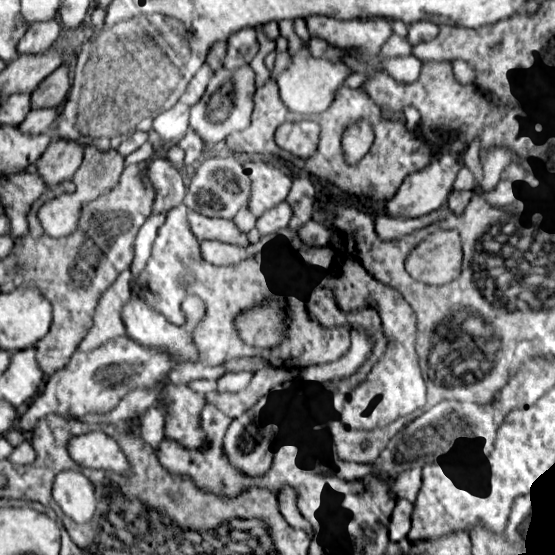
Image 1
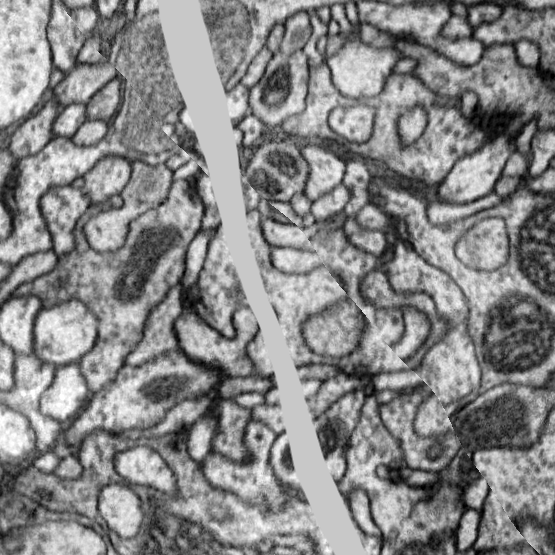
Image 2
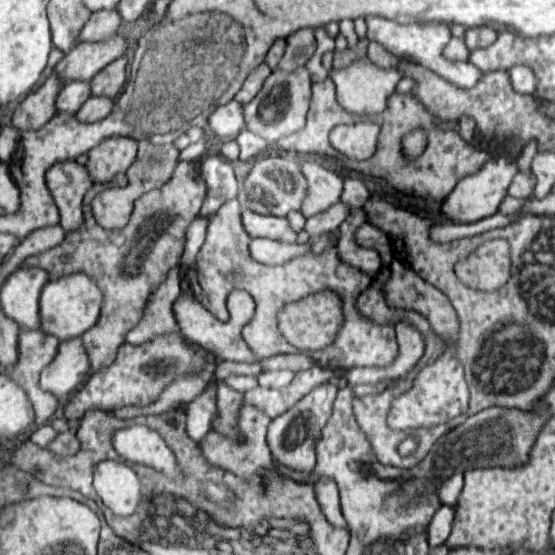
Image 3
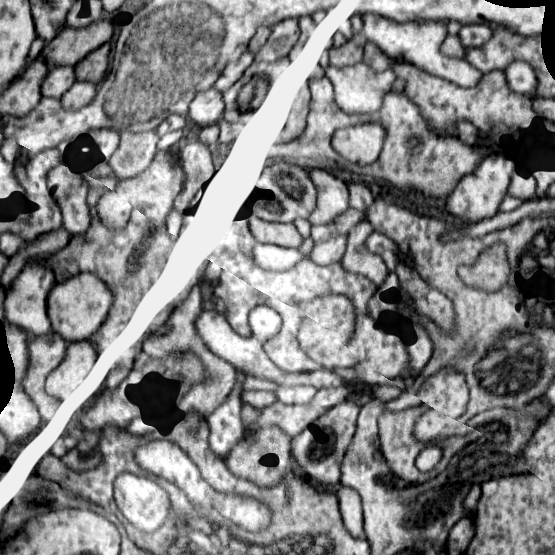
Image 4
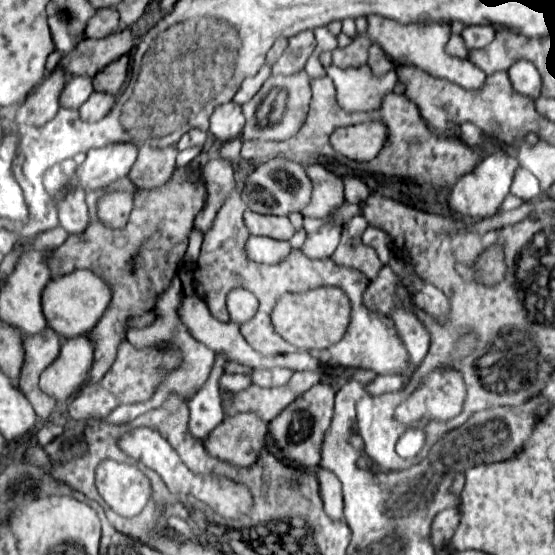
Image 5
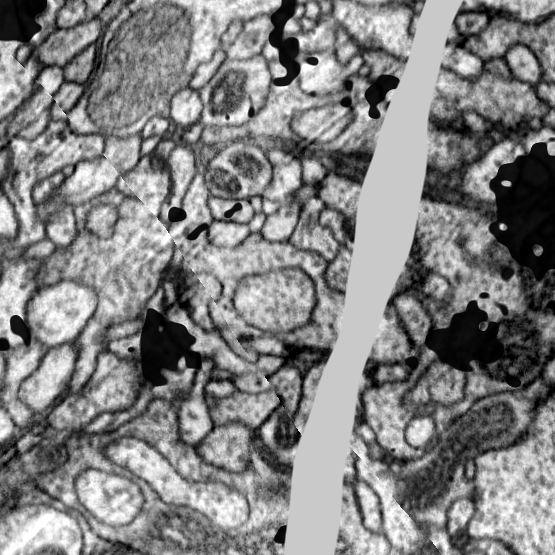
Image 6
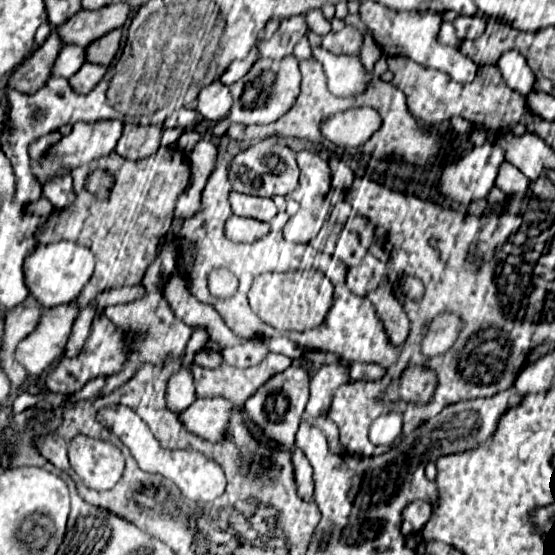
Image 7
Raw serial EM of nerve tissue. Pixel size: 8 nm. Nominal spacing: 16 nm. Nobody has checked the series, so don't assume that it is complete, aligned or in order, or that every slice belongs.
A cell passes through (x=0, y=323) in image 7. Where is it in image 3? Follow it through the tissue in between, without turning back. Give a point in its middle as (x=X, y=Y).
(x=4, y=346)

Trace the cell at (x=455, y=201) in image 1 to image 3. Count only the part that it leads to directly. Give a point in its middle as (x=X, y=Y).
(x=511, y=206)

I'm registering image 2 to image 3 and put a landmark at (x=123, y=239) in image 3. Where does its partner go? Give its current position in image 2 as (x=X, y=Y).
(x=120, y=262)

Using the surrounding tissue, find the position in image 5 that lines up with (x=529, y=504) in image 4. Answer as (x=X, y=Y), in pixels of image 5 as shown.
(x=513, y=493)

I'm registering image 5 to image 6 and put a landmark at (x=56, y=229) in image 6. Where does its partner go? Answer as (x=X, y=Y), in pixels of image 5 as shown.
(x=69, y=217)

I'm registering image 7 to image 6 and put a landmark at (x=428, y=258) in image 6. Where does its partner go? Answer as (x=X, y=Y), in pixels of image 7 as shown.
(x=401, y=257)

